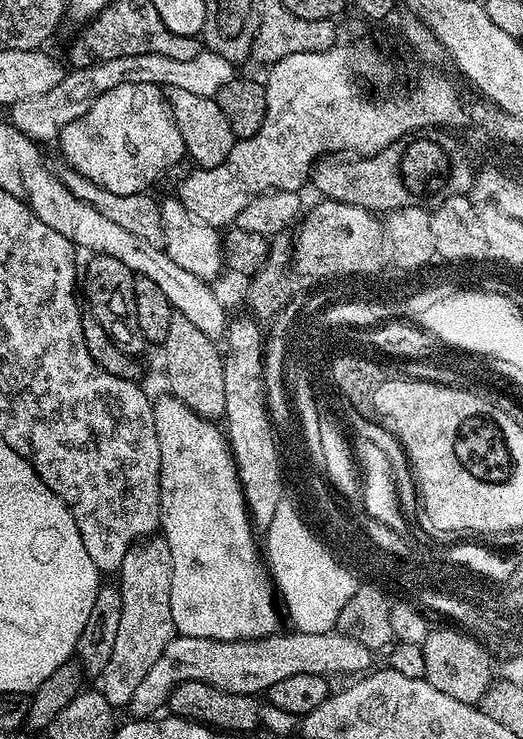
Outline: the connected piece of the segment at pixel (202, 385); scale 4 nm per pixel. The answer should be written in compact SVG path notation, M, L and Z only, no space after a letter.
M173 314L170 318L170 330L166 333L166 342L162 346L164 364L168 367L167 391L177 396L186 406L190 406L190 410L210 421L223 417L226 410L226 360L225 357L220 357L216 344L217 341L202 334L202 330L198 330L198 326L190 322L190 318Z

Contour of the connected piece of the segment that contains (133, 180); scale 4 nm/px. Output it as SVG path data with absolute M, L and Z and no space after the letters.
M126 84L107 90L82 118L60 131L59 144L67 167L110 190L110 194L147 193L151 184L186 156L182 134L178 134L159 84Z

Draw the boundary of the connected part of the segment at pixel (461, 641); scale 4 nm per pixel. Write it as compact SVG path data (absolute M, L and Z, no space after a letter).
M433 627L423 644L420 645L423 657L426 658L426 674L424 679L430 682L430 686L434 686L434 690L442 690L442 694L455 698L457 702L466 702L467 704L479 705L480 699L486 694L486 690L494 682L494 662L488 657L488 652L476 640L471 640L467 636L467 631L458 630L455 632L452 628L436 628Z

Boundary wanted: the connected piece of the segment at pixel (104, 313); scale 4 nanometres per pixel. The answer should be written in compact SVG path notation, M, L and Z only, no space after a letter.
M93 255L89 260L92 261L82 268L82 296L87 311L108 331L114 343L125 349L129 356L139 357L140 347L145 347L146 341L138 330L138 309L134 307L136 276L129 268L122 266L118 258Z

